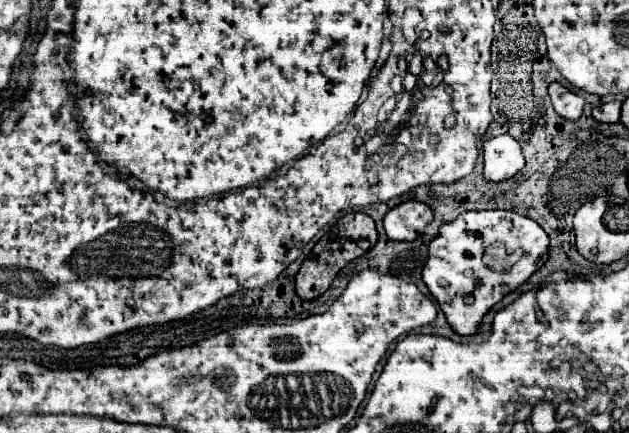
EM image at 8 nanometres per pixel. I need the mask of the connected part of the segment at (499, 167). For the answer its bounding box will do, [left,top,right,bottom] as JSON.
[483,134,525,182]

